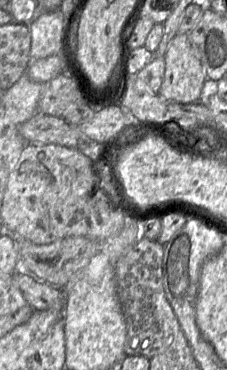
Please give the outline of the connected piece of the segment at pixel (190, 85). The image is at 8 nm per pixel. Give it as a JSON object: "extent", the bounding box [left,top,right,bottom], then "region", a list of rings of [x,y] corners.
{"extent":[158,34,206,104],"region":[[[177,34],[173,38],[164,61],[165,72],[158,94],[182,104],[198,102],[206,76],[188,34]]]}

